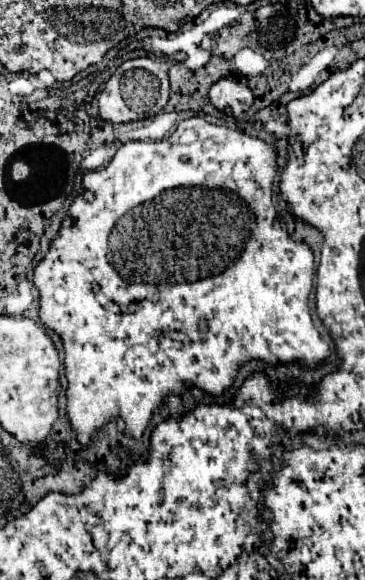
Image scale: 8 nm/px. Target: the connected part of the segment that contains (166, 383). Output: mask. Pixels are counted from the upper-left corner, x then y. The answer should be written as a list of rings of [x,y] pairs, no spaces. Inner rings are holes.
[[[190,117],[180,121],[170,137],[164,137],[160,141],[130,141],[122,145],[108,167],[90,171],[82,177],[82,193],[72,201],[68,217],[64,219],[58,237],[50,243],[48,253],[34,269],[34,285],[40,291],[40,321],[48,329],[52,329],[64,343],[64,369],[68,379],[68,423],[74,429],[76,439],[82,447],[88,447],[92,443],[94,433],[118,417],[122,417],[126,425],[124,435],[140,439],[152,415],[162,407],[168,395],[184,397],[184,393],[192,387],[198,387],[212,397],[224,395],[234,385],[238,369],[246,361],[258,359],[266,365],[300,363],[308,369],[316,369],[328,361],[332,351],[316,331],[308,307],[308,295],[314,281],[314,253],[310,245],[306,245],[304,241],[296,241],[288,235],[286,225],[282,225],[270,199],[272,179],[278,171],[276,159],[278,149],[272,143],[266,143],[258,137],[250,137],[242,131],[228,129],[224,125],[212,125],[204,117]]]

